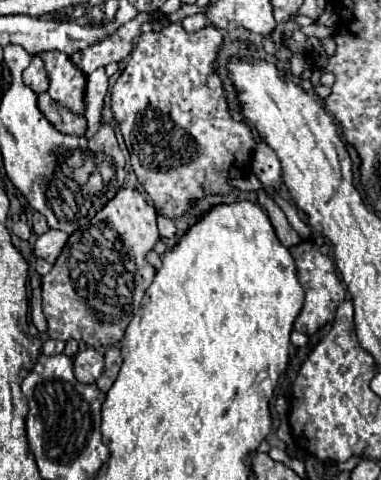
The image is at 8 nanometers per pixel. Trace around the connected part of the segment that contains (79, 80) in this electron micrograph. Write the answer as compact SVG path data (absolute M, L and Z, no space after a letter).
M44 51L40 53L40 59L44 61L50 79L50 87L46 93L60 105L68 107L68 111L72 111L74 115L84 115L86 75L64 53Z

